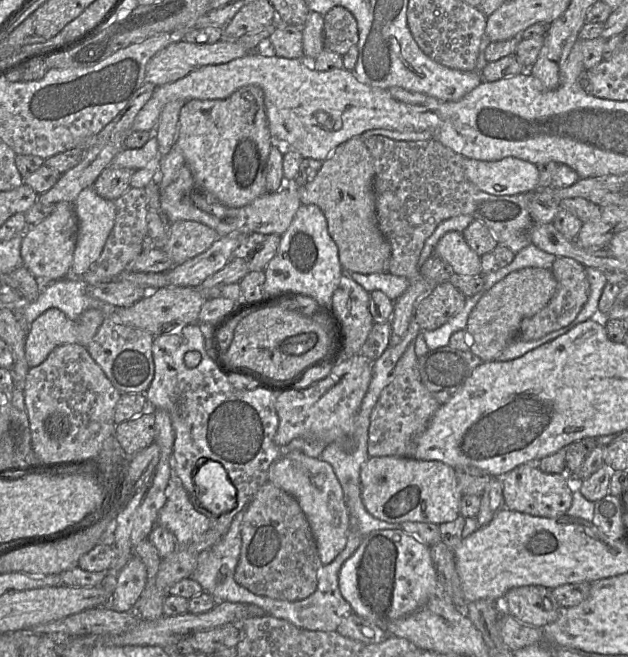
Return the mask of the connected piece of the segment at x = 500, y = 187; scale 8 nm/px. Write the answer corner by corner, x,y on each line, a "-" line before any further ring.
515,157
497,161
464,158
464,171
469,181
492,195
517,195
539,188
537,166

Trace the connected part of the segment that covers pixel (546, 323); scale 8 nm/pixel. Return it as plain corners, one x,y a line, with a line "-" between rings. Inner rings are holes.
558,256
553,263
552,273
557,281
557,290
547,305
535,315
523,319
515,338
521,341
531,341
569,325
586,303
590,284
586,267
573,258

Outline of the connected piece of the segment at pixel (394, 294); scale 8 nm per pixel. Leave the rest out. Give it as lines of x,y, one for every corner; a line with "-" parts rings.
349,273
350,277
367,292
370,293
374,290
381,291
393,302
406,291
409,285
409,280
407,278
389,273

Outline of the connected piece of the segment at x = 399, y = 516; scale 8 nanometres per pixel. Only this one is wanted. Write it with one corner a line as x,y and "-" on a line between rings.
370,457
360,472
361,495
366,510
388,523
406,521
440,525
460,515
462,493
455,468
441,461
417,460
411,457

